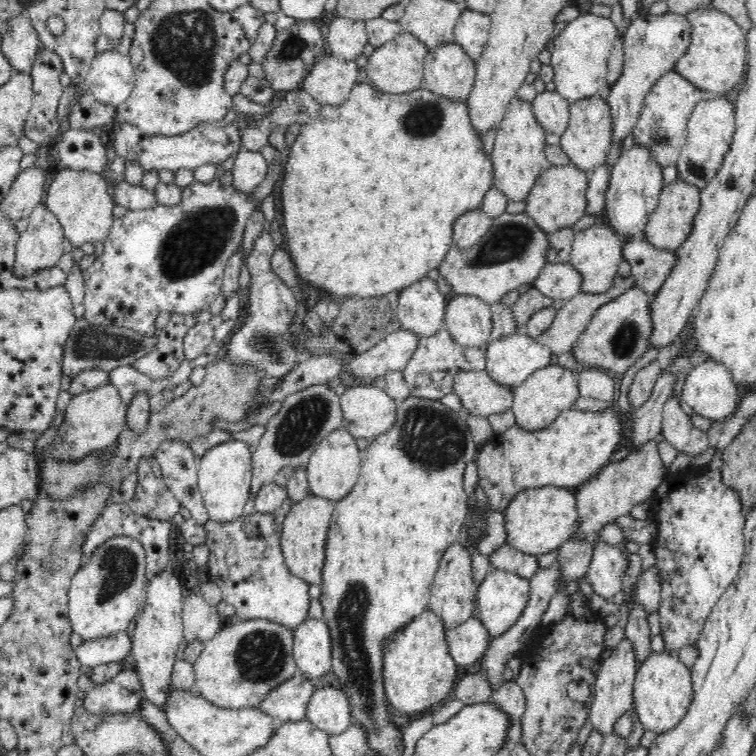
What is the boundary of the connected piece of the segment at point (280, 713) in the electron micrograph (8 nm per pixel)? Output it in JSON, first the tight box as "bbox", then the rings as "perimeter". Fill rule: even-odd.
{"bbox":[260,673,316,723],"perimeter":[[[301,673],[280,684],[260,704],[260,711],[274,717],[279,723],[299,722],[306,719],[308,700],[316,690]]]}

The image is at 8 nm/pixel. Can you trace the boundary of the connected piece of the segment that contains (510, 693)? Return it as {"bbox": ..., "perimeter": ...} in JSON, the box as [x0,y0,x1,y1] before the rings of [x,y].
{"bbox":[490,682,526,745],"perimeter":[[[504,682],[500,688],[496,689],[490,700],[502,712],[508,714],[510,718],[510,732],[507,741],[511,745],[521,743],[521,721],[522,714],[526,709],[524,692],[518,687],[517,682]]]}

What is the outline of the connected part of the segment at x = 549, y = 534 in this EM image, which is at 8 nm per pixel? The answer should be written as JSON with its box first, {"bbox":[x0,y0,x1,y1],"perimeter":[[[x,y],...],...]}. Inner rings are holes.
{"bbox":[502,485,579,557],"perimeter":[[[550,485],[520,491],[502,513],[507,543],[536,557],[559,549],[572,536],[579,517],[576,495],[571,489]]]}

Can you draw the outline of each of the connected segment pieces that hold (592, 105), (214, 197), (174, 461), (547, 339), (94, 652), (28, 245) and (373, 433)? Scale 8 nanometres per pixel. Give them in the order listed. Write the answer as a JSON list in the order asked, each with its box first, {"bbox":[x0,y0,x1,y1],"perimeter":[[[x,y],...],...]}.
[{"bbox":[560,95,612,174],"perimeter":[[[599,95],[569,103],[569,121],[560,135],[562,150],[568,155],[571,164],[587,174],[603,166],[606,154],[612,145],[612,119],[610,107]]]},{"bbox":[82,177,256,336],"perimeter":[[[217,177],[216,180],[212,180],[210,184],[202,184],[197,181],[193,181],[190,186],[182,189],[182,202],[174,206],[160,205],[154,206],[154,208],[146,208],[136,211],[128,211],[122,218],[116,218],[114,224],[112,224],[112,230],[104,244],[104,252],[96,258],[94,264],[82,271],[84,277],[84,318],[91,324],[94,324],[97,328],[106,327],[119,327],[134,330],[138,332],[138,335],[142,336],[154,336],[158,330],[156,328],[156,318],[160,312],[171,312],[184,315],[196,315],[203,310],[209,310],[210,304],[216,300],[216,296],[221,294],[220,287],[225,275],[225,268],[228,260],[239,250],[243,242],[244,229],[246,223],[254,211],[256,210],[256,204],[252,200],[251,194],[246,192],[239,192],[233,185],[224,186]]]},{"bbox":[155,442,209,526],"perimeter":[[[162,442],[155,452],[156,460],[172,494],[178,499],[186,515],[204,526],[209,514],[197,487],[198,459],[191,447],[184,443]]]},{"bbox":[536,273,635,358],"perimeter":[[[633,273],[624,278],[616,274],[612,286],[602,294],[578,293],[565,301],[563,307],[557,309],[554,322],[550,324],[548,330],[536,337],[537,341],[545,344],[554,358],[568,353],[576,339],[586,330],[594,311],[632,287],[635,287]]]},{"bbox":[74,631,132,669],"perimeter":[[[127,631],[100,637],[96,640],[84,640],[82,644],[74,648],[81,665],[91,669],[100,664],[121,662],[131,655],[132,638]]]},{"bbox":[13,204,66,276],"perimeter":[[[46,204],[31,213],[28,228],[19,234],[13,274],[30,276],[36,270],[56,267],[64,253],[66,240],[62,225]]]},{"bbox":[339,384,396,442],"perimeter":[[[361,384],[346,388],[339,396],[339,404],[343,412],[342,428],[346,429],[354,438],[366,438],[371,442],[390,430],[396,422],[396,401],[381,388],[372,384]]]}]

